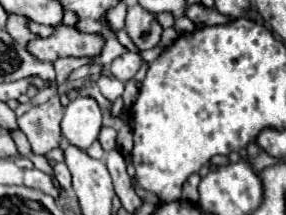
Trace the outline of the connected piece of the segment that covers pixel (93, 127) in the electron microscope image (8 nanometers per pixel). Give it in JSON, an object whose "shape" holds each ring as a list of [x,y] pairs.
{"shape":[[[75,97],[65,109],[61,133],[71,145],[87,149],[99,135],[101,119],[101,109],[93,97]]]}

